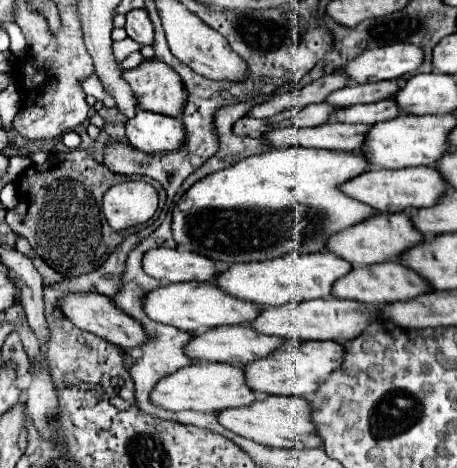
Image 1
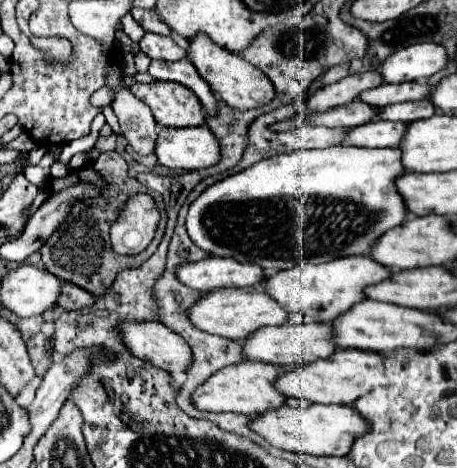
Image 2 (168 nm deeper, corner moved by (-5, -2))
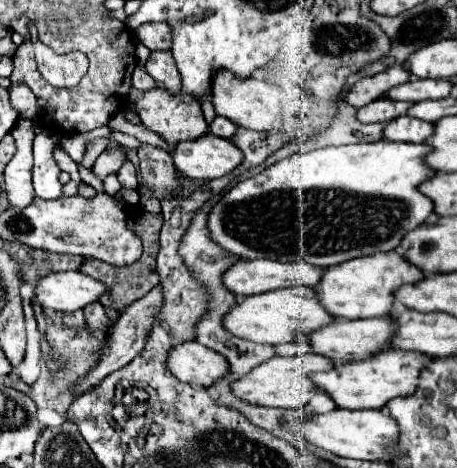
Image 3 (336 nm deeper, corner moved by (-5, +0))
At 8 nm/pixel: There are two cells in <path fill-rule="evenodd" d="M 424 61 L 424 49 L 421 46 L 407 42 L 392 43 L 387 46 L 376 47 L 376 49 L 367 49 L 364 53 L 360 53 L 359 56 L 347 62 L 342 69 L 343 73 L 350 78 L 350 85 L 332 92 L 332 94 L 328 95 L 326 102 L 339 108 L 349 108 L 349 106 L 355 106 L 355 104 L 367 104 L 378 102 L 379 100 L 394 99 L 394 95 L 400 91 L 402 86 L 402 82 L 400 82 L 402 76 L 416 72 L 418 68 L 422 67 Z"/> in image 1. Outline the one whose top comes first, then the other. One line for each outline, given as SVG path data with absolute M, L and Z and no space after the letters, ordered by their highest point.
M407 42L367 49L344 65L342 71L350 81L358 84L402 80L402 76L416 72L425 61L424 49Z
M397 79L365 84L351 82L349 86L328 95L326 102L339 108L349 108L349 106L355 106L355 104L394 99L394 95L400 91L401 86L402 82Z

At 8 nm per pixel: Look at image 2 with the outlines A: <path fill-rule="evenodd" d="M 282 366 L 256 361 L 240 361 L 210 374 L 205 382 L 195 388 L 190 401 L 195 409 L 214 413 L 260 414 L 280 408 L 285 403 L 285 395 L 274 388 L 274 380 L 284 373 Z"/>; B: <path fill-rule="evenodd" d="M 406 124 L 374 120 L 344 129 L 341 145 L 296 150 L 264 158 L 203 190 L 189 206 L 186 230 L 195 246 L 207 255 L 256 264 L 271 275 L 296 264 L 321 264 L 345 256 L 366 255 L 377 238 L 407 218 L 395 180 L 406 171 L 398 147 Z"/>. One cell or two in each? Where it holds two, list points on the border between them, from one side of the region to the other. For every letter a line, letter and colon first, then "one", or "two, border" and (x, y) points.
A: one
B: two, border (341, 145), (371, 148), (397, 147)

